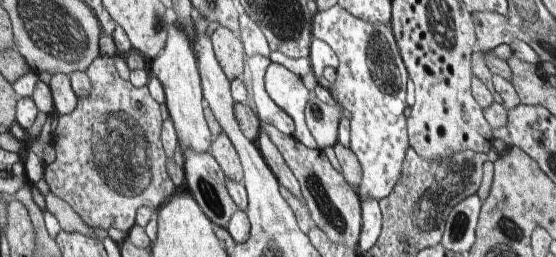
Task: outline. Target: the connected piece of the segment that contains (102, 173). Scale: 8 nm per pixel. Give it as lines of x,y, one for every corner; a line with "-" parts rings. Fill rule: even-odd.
102,55
102,58
97,58
92,65
86,68
85,72
86,76
90,78
90,86
92,86
92,88
90,88
90,94
88,94
88,98
78,98
77,109
74,110
74,112
59,115
58,125
52,133
52,146
56,151
56,159
51,164
45,165
43,177
50,188
50,192
52,192
54,196
62,198
66,204
70,204
72,210
74,210
90,228
104,228
104,230
118,228
118,230
128,233
129,230
133,228
133,225
136,224
138,210
146,206
156,211
170,196
176,194
174,184
172,184
170,176
166,174
166,166
164,166
164,160
166,160
167,163
168,158
164,158
162,144
160,144
160,140
158,140
158,136
160,136
160,126
162,126
164,120
160,118
160,106
158,106
158,102
153,98
153,95
150,94
149,88
147,86
136,88
129,80
124,80
120,74
118,74
118,70
116,70
114,58

